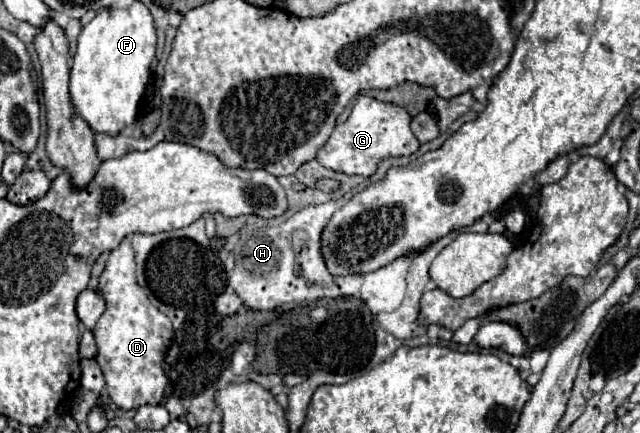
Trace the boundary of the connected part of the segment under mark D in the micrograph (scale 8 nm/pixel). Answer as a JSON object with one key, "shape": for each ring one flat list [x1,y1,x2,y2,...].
{"shape":[[125,238,119,248,109,254,107,266,99,280,99,294,105,298,107,308,93,328,93,336,97,342,95,360,99,362,107,380,105,390,113,404,121,410,159,404,167,386,163,360,173,342,175,330,171,326,171,320,155,306,151,306,147,294,137,284,135,252,129,238]]}

